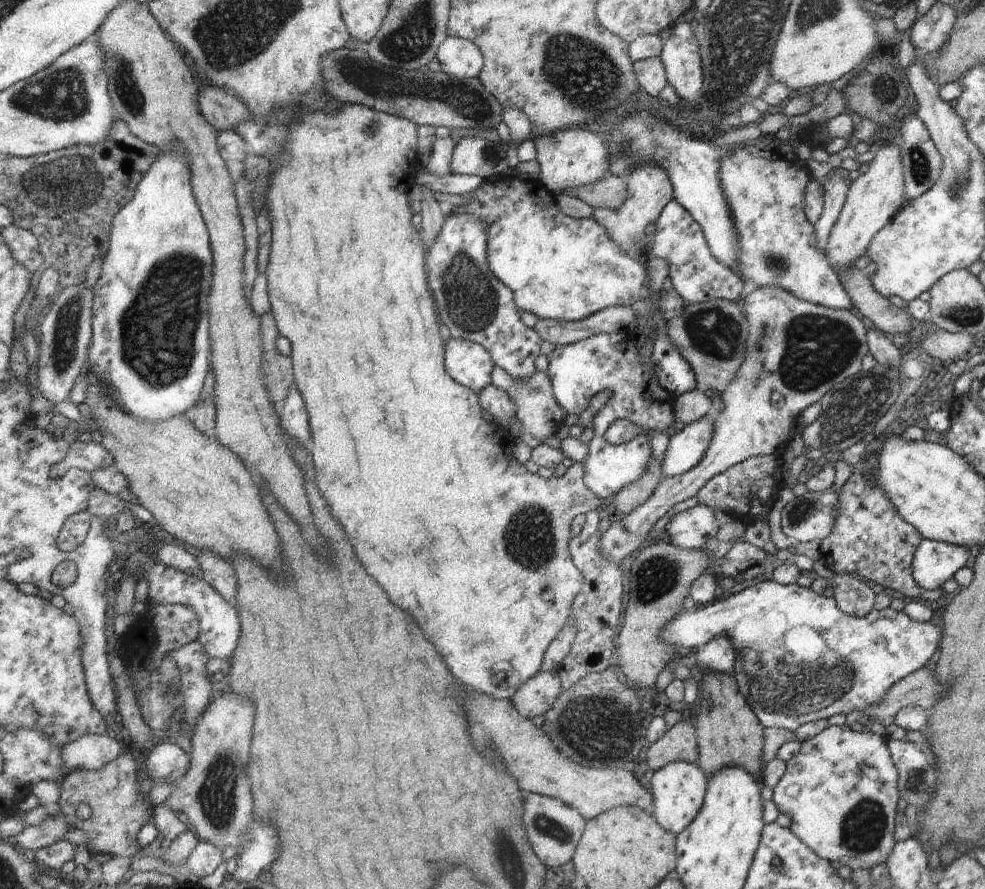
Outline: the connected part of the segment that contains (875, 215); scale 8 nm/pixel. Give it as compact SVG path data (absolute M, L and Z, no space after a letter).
M886 143L875 147L876 156L867 172L851 183L842 212L826 244L825 258L835 272L855 267L854 262L866 255L868 244L906 203L903 178L902 147Z

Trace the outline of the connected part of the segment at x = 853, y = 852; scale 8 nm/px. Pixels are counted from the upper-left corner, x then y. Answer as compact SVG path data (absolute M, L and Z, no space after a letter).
M830 726L814 738L801 743L800 752L786 763L785 774L771 799L779 813L790 818L789 830L802 840L816 856L840 862L854 870L870 870L886 864L893 852L894 831L898 813L898 774L891 760L887 738L874 732L854 732L851 727Z

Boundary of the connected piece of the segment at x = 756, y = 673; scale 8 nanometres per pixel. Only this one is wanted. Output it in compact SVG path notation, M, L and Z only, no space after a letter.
M764 581L755 586L744 587L742 590L732 592L731 596L721 600L718 598L713 604L699 606L698 608L685 611L674 618L662 632L662 640L668 644L674 644L674 648L678 648L681 653L684 653L692 648L703 648L710 640L716 636L726 634L736 650L736 662L734 662L733 676L737 678L737 682L741 692L744 694L750 709L760 722L763 729L767 727L776 729L786 729L793 733L800 726L808 722L815 722L820 719L829 719L835 714L847 716L853 710L863 711L864 708L870 708L874 704L882 704L882 698L886 696L886 692L891 686L903 680L906 676L917 672L919 669L925 668L929 660L934 656L936 648L942 641L942 632L944 632L944 623L941 618L933 617L929 622L921 624L920 622L910 619L903 611L896 612L891 607L886 610L873 609L868 616L864 618L856 618L856 616L848 616L840 611L833 598L822 598L816 592L809 588L803 588L797 583L792 585L782 585L775 581Z

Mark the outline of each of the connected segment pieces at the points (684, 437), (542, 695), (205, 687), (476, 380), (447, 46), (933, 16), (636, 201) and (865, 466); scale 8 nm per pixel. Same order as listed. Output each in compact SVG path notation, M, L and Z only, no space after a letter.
M710 414L700 418L671 438L663 463L665 478L685 475L701 463L716 434L716 426L711 418Z
M558 670L541 671L518 690L513 702L522 716L533 719L550 712L563 692L563 681Z
M196 641L187 647L171 650L170 656L182 670L182 688L180 692L186 696L186 716L183 722L197 726L207 706L212 700L213 684L208 680L207 664L210 656L204 646Z
M452 336L447 341L447 369L450 375L479 395L494 384L497 362L482 344L458 340Z
M460 36L447 39L441 47L437 59L443 66L443 72L450 74L452 78L458 78L458 80L462 81L481 77L485 68L485 57L484 54L482 54L482 50L478 48L478 44L474 44L472 40L460 38Z
M936 2L910 30L913 46L926 54L938 54L944 50L948 36L956 24L956 10L950 4Z
M646 162L644 166L640 166L638 170L634 170L628 178L630 198L622 208L614 210L604 210L602 208L594 208L595 220L598 220L604 226L610 236L614 238L629 253L641 255L641 247L643 243L648 242L646 235L650 224L657 223L661 219L666 208L675 200L676 190L670 178L670 172L662 166L658 166L656 162Z
M867 441L857 442L844 452L842 459L854 467L853 474L840 487L838 507L832 532L819 542L821 560L834 574L852 574L864 581L874 582L882 588L901 592L915 601L932 602L943 595L944 590L934 591L920 588L913 578L913 557L923 537L898 514L894 504L884 496L884 492L871 478L873 462L866 458Z

